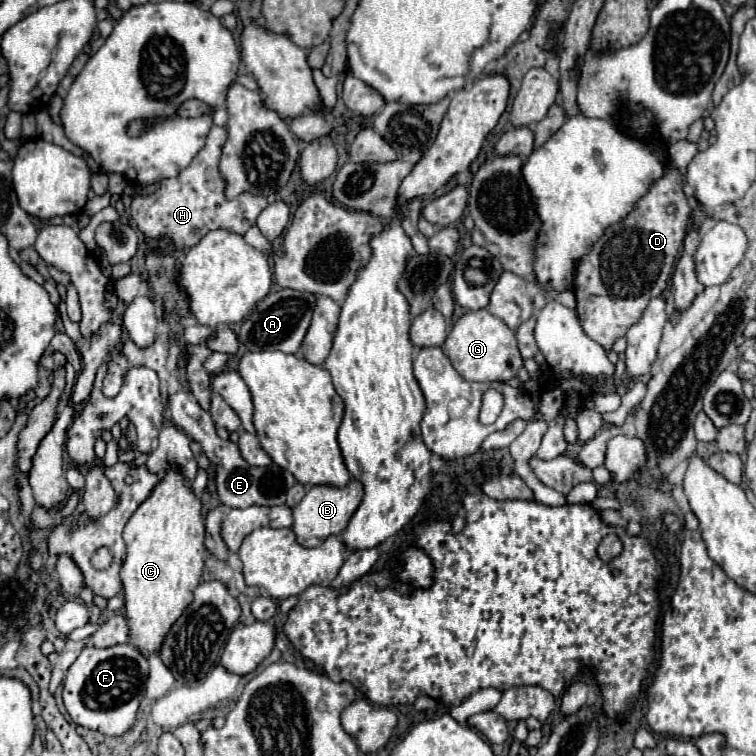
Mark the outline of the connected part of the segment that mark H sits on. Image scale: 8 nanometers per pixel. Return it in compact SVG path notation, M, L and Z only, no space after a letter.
M212 127L206 145L202 151L192 159L192 163L182 169L176 177L162 179L160 187L150 193L150 195L138 195L132 199L130 211L132 219L136 221L138 229L148 235L148 237L162 237L168 235L174 239L176 249L190 249L194 247L208 231L224 229L236 235L244 235L254 223L258 213L266 209L266 199L264 197L254 197L250 193L242 193L238 197L244 197L244 201L226 201L224 197L224 181L218 173L218 161L222 147L226 143L226 129L224 127Z

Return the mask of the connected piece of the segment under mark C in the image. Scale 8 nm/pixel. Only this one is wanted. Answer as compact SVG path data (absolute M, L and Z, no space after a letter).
M168 467L164 471L162 481L152 489L150 497L134 511L134 515L124 527L124 541L126 557L120 571L120 579L124 583L130 637L134 637L134 645L138 645L142 653L150 655L158 651L158 645L162 645L162 637L170 631L170 625L182 615L182 609L186 609L186 605L192 601L192 591L200 581L206 555L202 503L186 485L186 477L178 473L178 467Z

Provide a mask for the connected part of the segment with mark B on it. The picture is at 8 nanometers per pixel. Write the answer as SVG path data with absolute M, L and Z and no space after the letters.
M354 479L344 489L336 489L336 487L328 487L328 485L310 487L306 497L292 509L292 517L294 517L292 531L296 533L296 541L302 547L314 547L330 535L340 535L344 531L344 527L348 525L350 517L354 515L354 511L358 509L360 501L362 501L362 485Z

